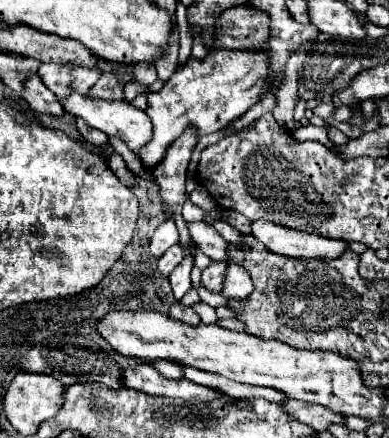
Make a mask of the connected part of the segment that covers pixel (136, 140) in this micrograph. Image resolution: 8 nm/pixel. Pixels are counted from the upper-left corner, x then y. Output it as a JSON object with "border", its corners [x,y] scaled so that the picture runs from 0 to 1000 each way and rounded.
{"border":[[[183,212],[177,221],[152,231],[167,231],[162,249],[172,258],[183,258],[188,267],[213,267],[229,290],[265,299],[275,313],[311,317],[347,354],[357,354],[357,340],[373,336],[393,313],[393,285],[383,276],[383,263],[373,253],[357,253],[326,231],[229,231],[224,221],[208,221],[198,212]]]}

